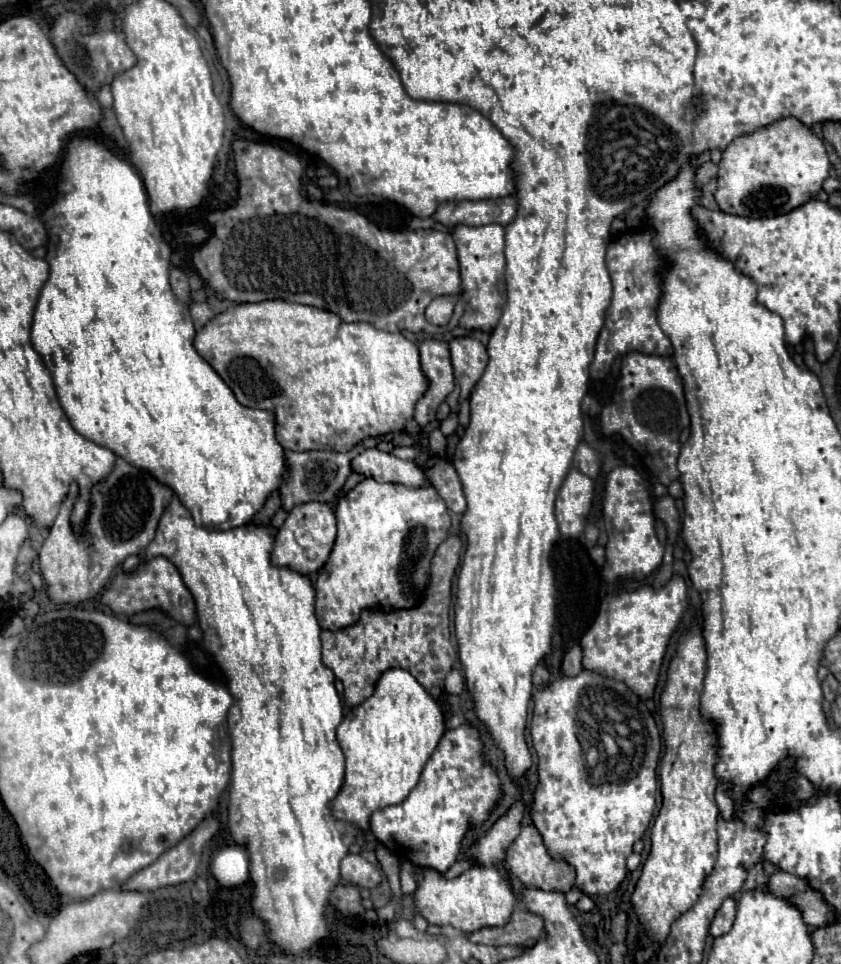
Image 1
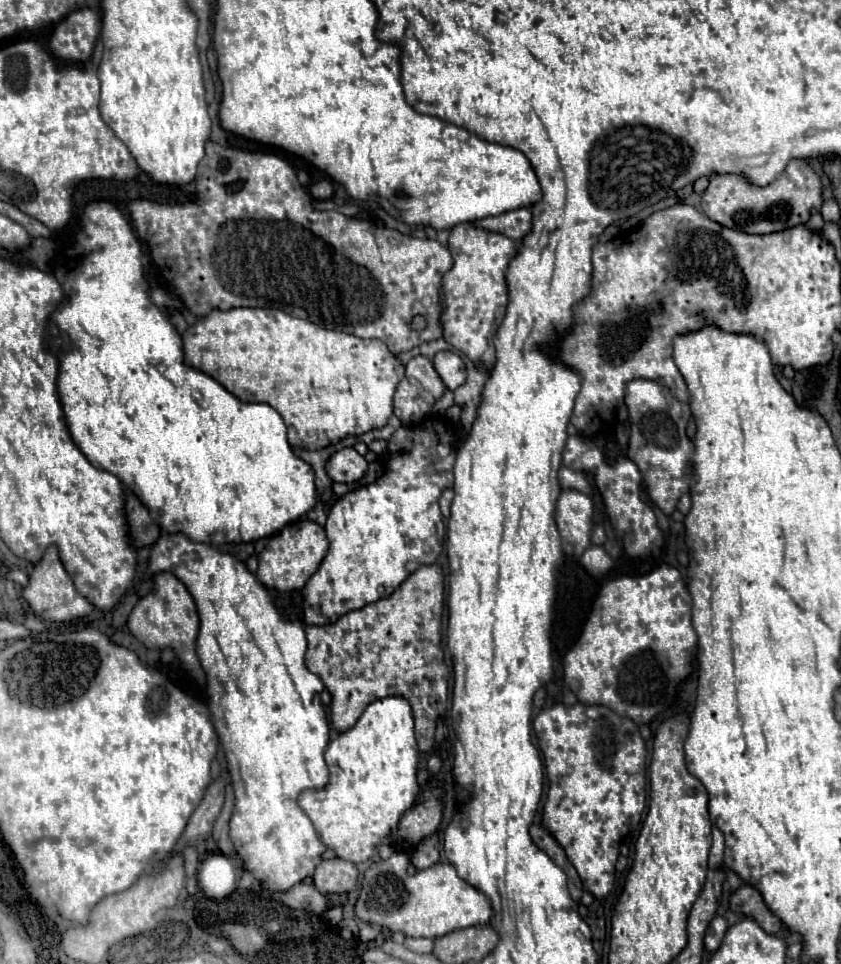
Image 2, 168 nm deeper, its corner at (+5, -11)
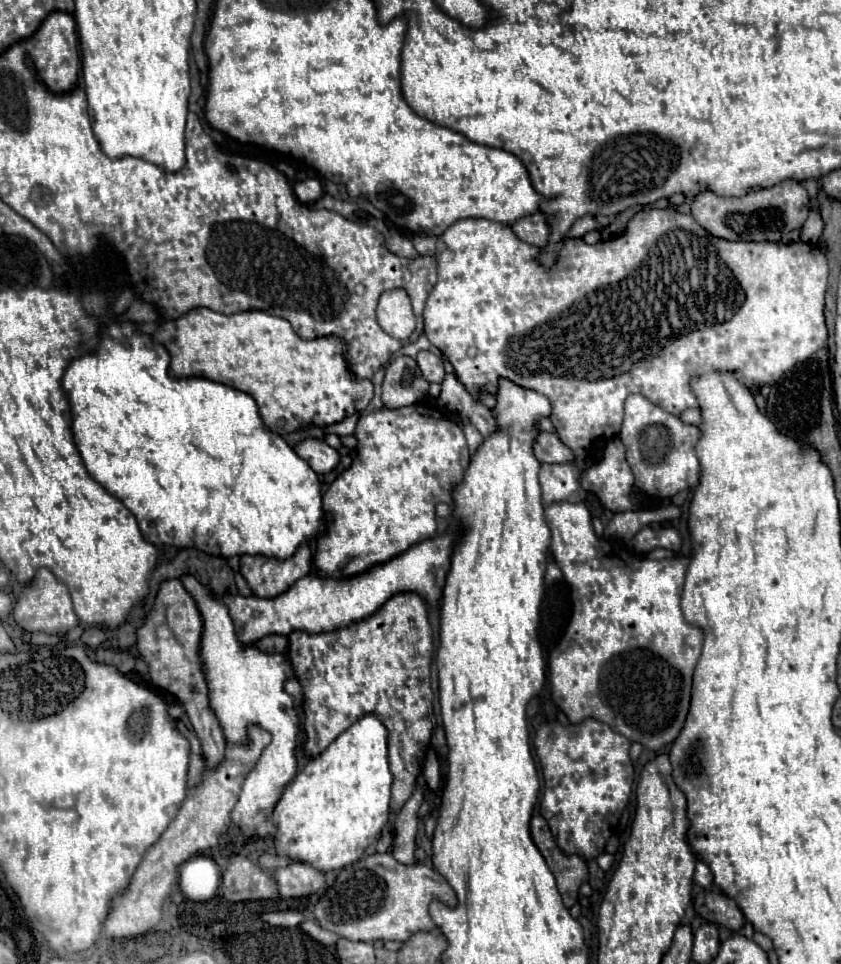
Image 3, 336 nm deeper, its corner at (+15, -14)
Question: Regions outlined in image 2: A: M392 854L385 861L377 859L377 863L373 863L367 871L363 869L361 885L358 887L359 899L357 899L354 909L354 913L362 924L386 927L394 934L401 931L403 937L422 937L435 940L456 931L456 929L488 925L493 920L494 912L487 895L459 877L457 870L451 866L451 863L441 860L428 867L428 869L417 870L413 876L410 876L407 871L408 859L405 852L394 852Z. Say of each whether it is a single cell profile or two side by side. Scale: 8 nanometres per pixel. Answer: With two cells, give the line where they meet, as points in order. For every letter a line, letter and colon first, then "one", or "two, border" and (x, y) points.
A: one

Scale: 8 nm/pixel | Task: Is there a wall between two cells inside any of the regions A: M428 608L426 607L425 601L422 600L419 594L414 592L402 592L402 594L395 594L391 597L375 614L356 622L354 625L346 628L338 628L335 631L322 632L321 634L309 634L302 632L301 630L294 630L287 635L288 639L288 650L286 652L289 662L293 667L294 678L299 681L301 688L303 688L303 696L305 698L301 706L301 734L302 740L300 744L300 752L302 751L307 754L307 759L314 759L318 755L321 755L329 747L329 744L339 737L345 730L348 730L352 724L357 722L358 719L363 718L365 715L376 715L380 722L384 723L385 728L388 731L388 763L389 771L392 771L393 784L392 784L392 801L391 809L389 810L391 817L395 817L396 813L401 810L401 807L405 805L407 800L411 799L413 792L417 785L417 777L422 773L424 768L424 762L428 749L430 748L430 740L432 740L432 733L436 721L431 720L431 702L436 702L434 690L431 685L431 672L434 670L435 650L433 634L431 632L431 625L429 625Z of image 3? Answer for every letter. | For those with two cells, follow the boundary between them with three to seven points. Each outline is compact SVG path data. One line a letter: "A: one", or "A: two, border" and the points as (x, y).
A: one

